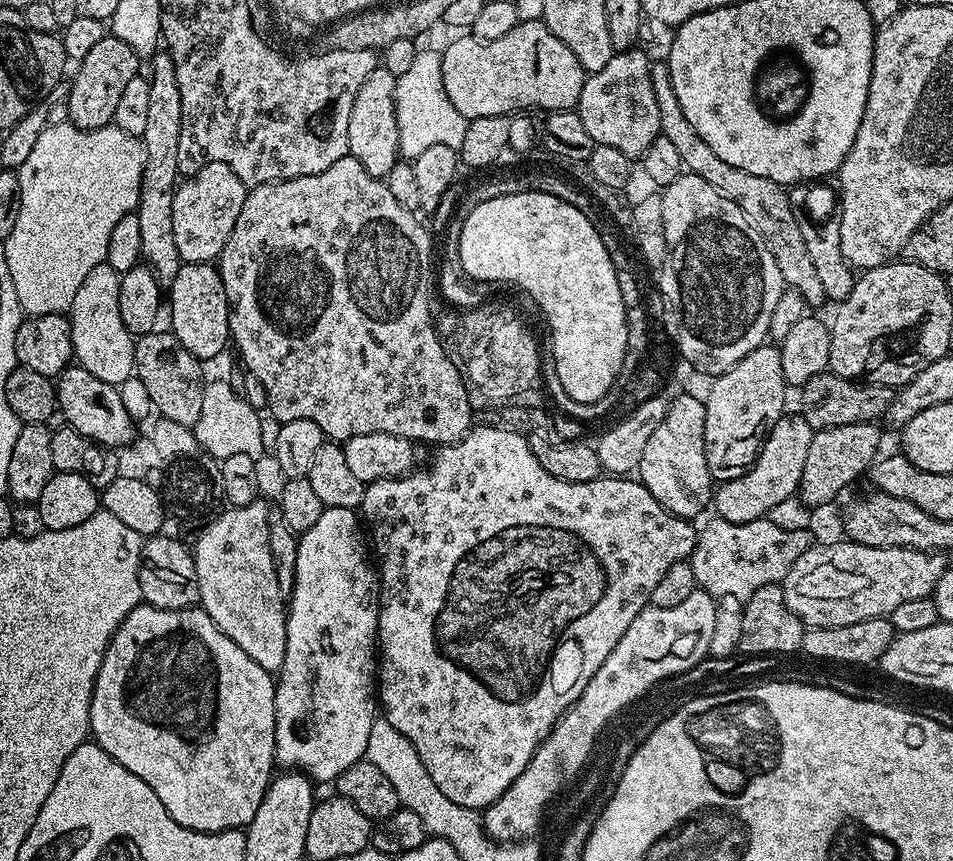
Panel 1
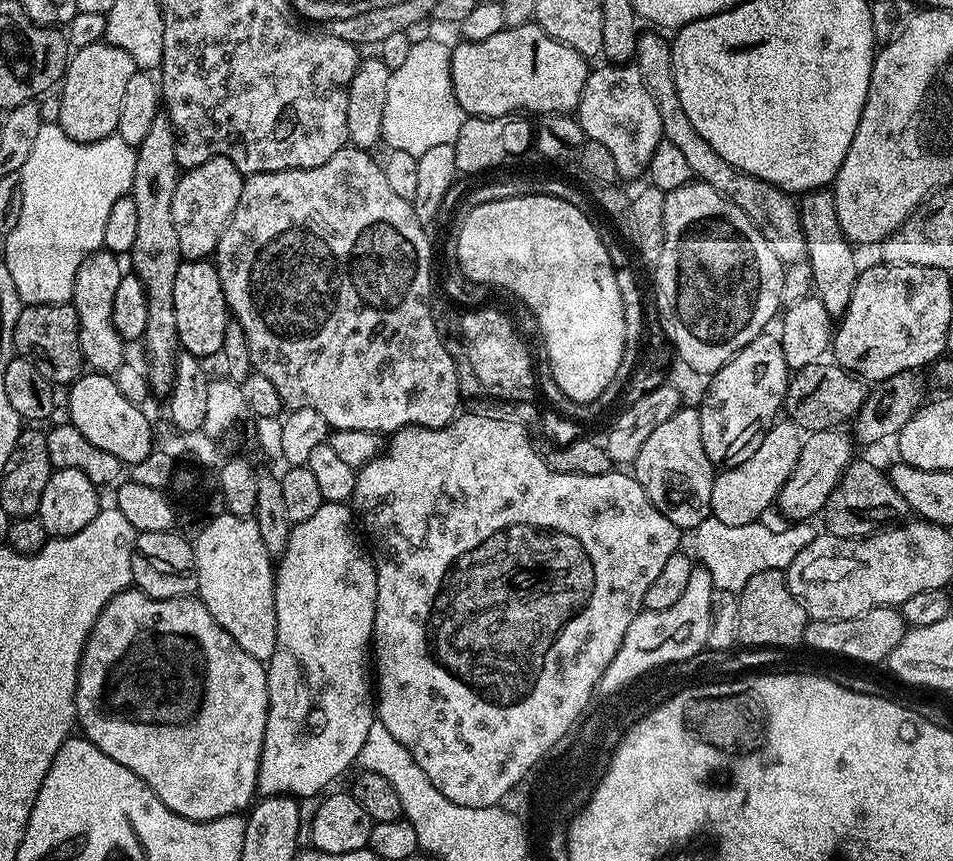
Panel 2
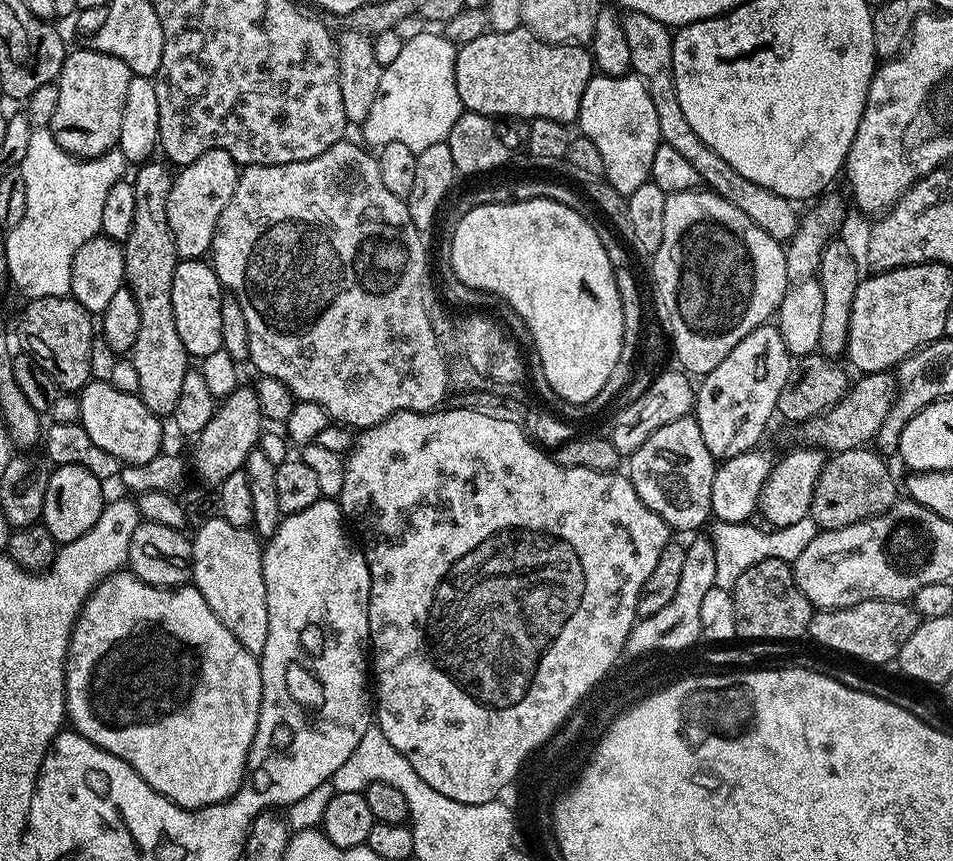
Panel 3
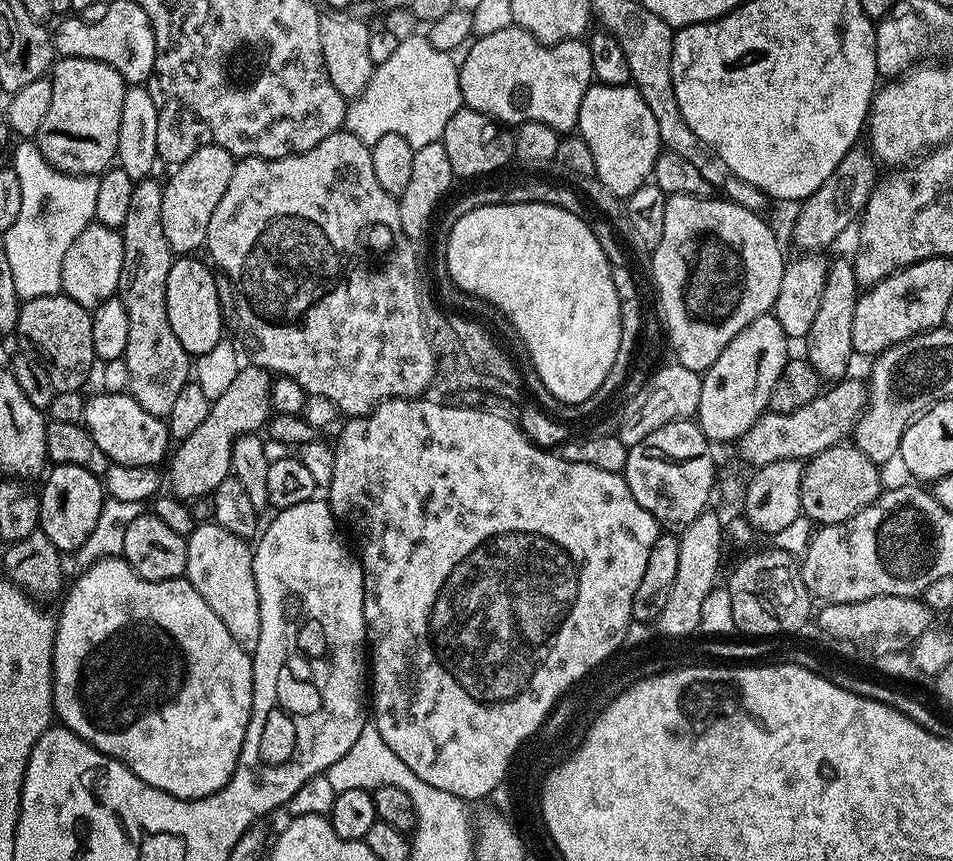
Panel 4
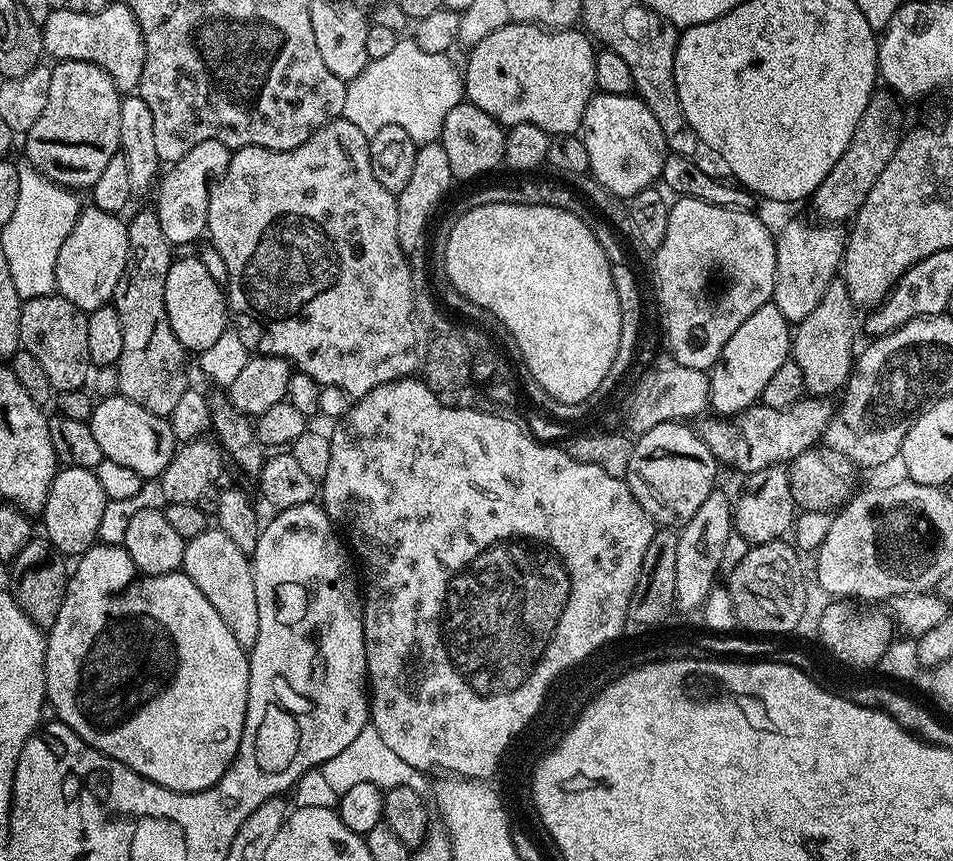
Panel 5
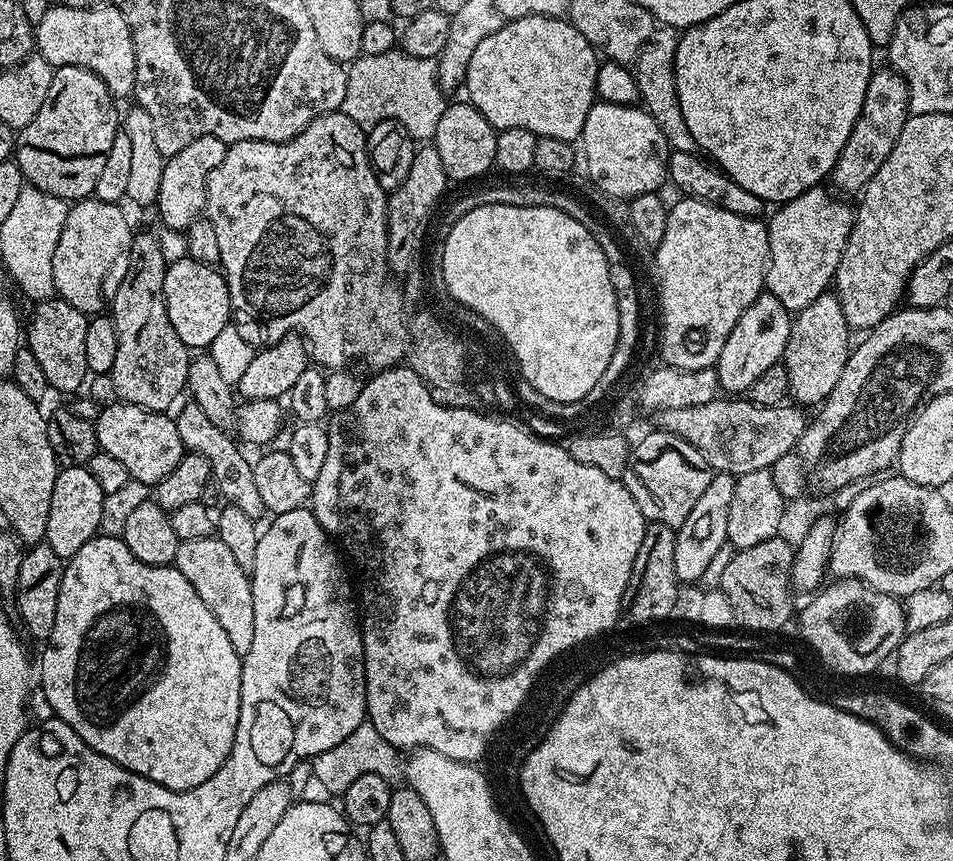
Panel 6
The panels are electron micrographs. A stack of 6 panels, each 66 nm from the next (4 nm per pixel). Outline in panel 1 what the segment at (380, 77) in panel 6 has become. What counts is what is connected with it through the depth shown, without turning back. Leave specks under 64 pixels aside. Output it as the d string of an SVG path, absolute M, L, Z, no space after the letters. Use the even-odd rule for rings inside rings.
M417 51L410 70L396 77L396 121L401 157L415 158L429 146L450 146L458 150L466 139L469 119L458 114L454 102L450 102L450 94L446 94L440 57L440 52Z

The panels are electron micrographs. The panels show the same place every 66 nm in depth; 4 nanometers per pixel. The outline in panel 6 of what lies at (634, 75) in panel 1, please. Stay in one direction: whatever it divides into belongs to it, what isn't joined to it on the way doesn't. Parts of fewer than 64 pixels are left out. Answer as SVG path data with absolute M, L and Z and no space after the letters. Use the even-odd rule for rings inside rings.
M597 102L593 104L590 114L586 114L586 126L580 135L582 148L582 164L588 167L587 179L592 181L607 196L624 201L633 200L635 196L660 192L668 180L668 158L670 149L666 138L662 138L662 130L658 130L658 122L650 118L650 114L640 106L618 106Z

